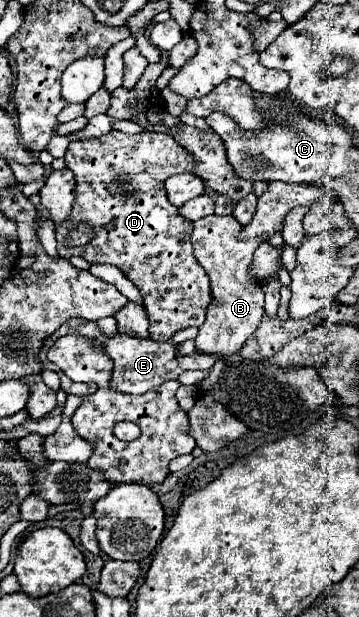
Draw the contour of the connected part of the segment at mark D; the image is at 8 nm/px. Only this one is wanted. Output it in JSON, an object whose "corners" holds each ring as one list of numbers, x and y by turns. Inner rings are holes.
{"corners":[[110,131,102,137,70,141,68,151,64,155,66,167,72,169,76,177,76,201,70,219,66,219,60,227,56,227,56,241,60,257,70,259,72,255,84,257,88,263,108,263,122,269,122,273,140,289,146,305,146,313,150,319,150,339,154,341,168,341,178,329,184,327,200,327,206,317,206,309,212,303,212,291,208,275,204,273,202,265,198,265,192,243,190,243,190,229,192,223,178,213,178,209,166,199,164,181,176,173,194,171,198,161,176,145,174,137,168,133,140,133,128,135,122,131],[88,223,94,231,94,239,86,245,70,247,68,233,80,225]]}

